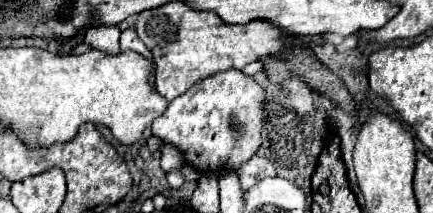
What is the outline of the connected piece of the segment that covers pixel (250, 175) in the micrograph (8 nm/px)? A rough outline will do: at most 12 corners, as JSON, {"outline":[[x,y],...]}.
{"outline":[[254,154],[238,170],[242,190],[276,176],[274,164]]}

